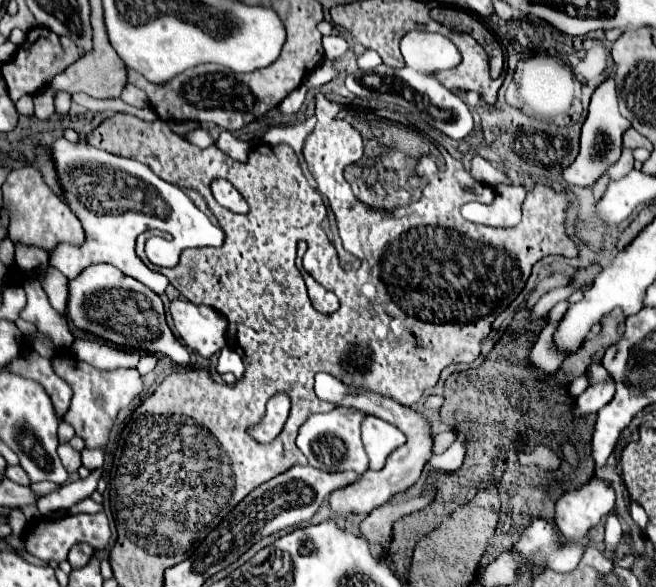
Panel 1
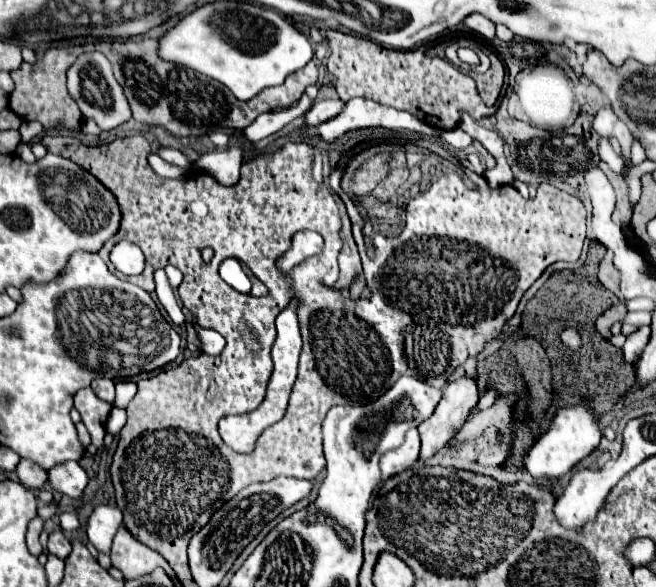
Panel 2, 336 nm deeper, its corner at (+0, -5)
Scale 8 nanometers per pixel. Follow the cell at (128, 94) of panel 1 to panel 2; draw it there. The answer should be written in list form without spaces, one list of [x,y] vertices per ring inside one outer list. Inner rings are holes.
[[[91,52],[91,54],[81,54],[71,68],[67,70],[67,88],[71,96],[75,98],[81,114],[85,118],[93,118],[101,130],[111,130],[131,118],[131,108],[129,102],[123,94],[123,88],[113,76],[113,66],[111,62],[101,54],[101,52]]]

